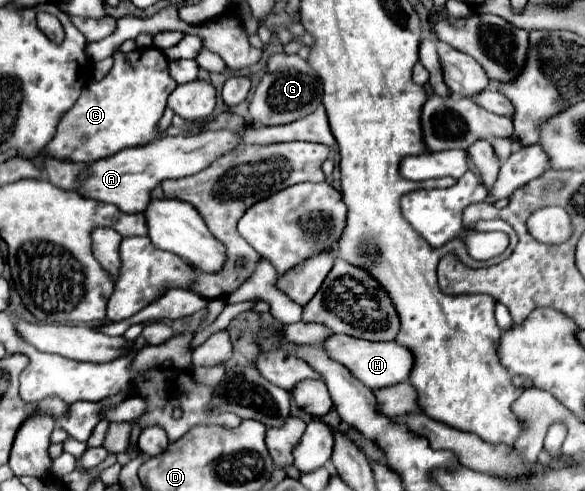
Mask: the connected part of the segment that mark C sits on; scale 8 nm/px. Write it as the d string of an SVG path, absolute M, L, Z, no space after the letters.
M142 47L130 53L116 51L116 65L102 81L84 85L76 105L60 119L54 139L42 153L90 165L122 149L148 145L160 135L158 121L176 85L168 73L166 55L156 47Z

